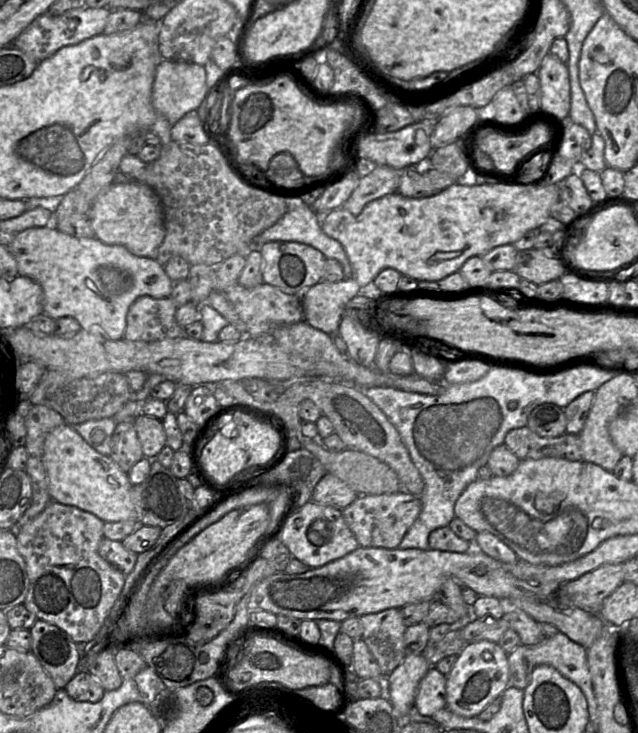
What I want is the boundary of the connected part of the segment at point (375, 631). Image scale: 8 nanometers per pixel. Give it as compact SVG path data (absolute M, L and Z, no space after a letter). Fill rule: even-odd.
M389 608L360 616L362 639L376 659L381 676L387 677L405 658L404 624L401 608Z

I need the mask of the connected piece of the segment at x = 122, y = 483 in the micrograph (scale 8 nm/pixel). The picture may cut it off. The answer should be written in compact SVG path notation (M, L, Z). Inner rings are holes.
M64 424L50 432L44 442L42 462L48 475L49 495L52 501L77 507L103 522L138 521L132 501L128 473L110 456L94 450L72 427Z

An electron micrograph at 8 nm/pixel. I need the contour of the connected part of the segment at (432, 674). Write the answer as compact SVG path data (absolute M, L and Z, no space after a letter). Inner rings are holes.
M431 666L421 679L414 700L414 708L423 716L432 716L446 707L446 676Z

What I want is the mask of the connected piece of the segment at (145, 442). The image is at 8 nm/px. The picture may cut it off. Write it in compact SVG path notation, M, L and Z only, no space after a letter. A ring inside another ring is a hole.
M140 415L133 421L144 457L157 457L166 446L166 433L161 420Z

